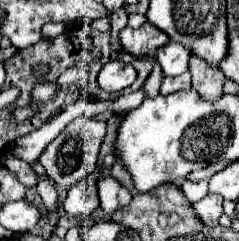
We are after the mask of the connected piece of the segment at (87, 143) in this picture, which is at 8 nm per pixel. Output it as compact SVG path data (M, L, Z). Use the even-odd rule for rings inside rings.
M79 116L71 124L67 124L67 128L47 146L47 150L39 158L47 176L65 190L69 190L79 180L85 180L95 170L95 162L97 162L97 154L105 136L105 128L107 128L107 122L85 118L85 116Z

